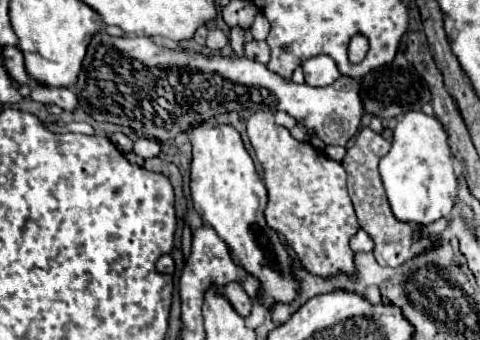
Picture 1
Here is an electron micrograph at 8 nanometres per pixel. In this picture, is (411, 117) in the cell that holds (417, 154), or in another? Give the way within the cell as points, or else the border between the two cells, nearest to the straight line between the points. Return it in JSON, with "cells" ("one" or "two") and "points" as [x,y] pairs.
{"cells":"one","points":[[410,135]]}

